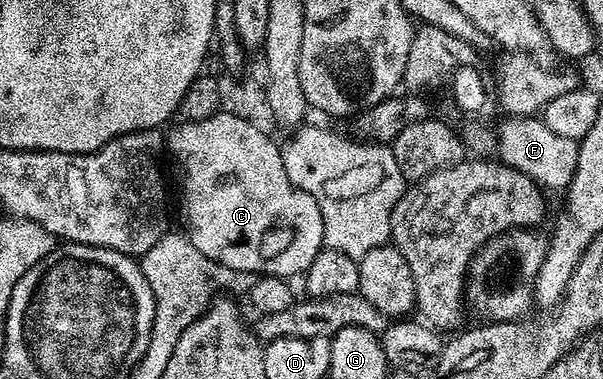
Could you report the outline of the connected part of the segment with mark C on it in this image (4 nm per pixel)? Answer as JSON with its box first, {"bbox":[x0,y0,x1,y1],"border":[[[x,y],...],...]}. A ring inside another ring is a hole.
{"bbox":[167,111,325,279],"border":[[[222,111],[217,112],[211,118],[205,118],[201,122],[185,121],[182,124],[168,134],[167,145],[170,152],[172,153],[173,151],[174,155],[179,157],[183,173],[183,209],[187,223],[187,228],[185,229],[192,244],[209,260],[213,260],[225,268],[247,272],[252,275],[266,274],[288,279],[295,278],[295,275],[297,277],[302,276],[324,246],[325,230],[322,223],[322,211],[318,207],[318,202],[307,191],[294,187],[290,178],[287,177],[280,144],[278,143],[277,145],[272,136],[261,133],[261,131],[258,131],[250,123],[235,114]]]}

